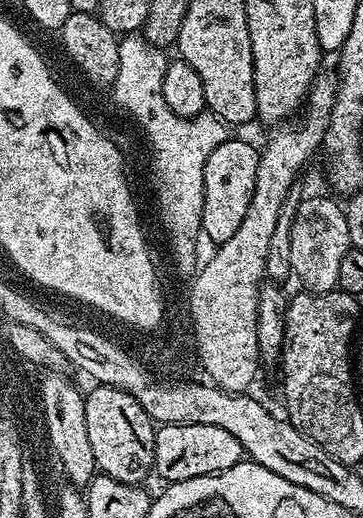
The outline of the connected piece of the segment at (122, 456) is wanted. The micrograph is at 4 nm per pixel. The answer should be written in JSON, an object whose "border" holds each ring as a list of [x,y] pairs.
{"border":[[[108,386],[91,387],[86,395],[84,422],[88,424],[95,468],[116,481],[145,484],[145,479],[154,471],[155,422],[129,393]]]}

